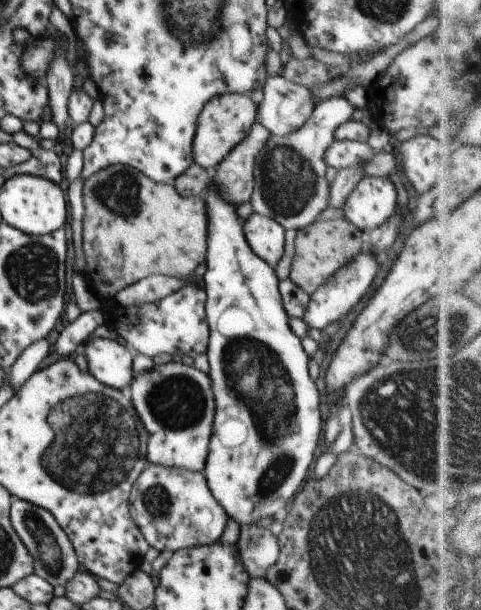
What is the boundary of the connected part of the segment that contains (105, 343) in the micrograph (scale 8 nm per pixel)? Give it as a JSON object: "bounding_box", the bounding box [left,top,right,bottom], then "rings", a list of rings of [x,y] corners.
{"bounding_box":[83,338,136,390],"rings":[[[94,338],[83,344],[85,348],[85,357],[88,364],[89,373],[106,386],[123,390],[124,387],[131,384],[136,373],[132,367],[134,359],[128,346],[123,341],[110,340],[106,338]]]}

